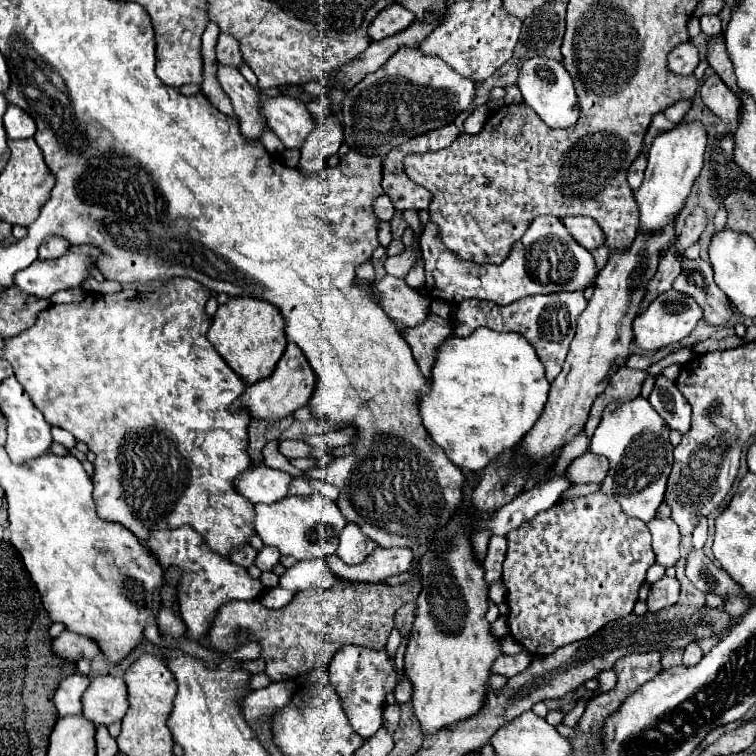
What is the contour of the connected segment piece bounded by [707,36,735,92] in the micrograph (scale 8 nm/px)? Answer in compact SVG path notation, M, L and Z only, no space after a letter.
M715 36L709 40L707 60L709 60L711 68L721 76L721 80L729 86L729 90L735 92L735 74L733 74L731 60L729 60L727 50L725 50L725 38L723 36Z

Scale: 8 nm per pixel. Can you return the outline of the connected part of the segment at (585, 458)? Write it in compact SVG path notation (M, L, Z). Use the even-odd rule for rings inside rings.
M585 452L583 456L575 458L569 468L567 468L567 476L571 478L571 484L587 484L587 482L603 482L603 478L607 476L609 470L609 462L603 456Z

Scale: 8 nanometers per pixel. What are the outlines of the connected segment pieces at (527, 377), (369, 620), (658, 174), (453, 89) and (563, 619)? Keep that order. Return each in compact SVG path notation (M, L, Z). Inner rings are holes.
M487 328L475 330L467 338L449 336L439 344L437 356L431 368L431 386L419 400L419 414L427 434L439 444L447 458L471 472L483 470L497 454L511 450L531 426L537 422L543 406L547 402L549 382L545 378L545 368L539 362L533 346L519 334L495 332Z
M413 578L399 586L339 582L331 590L309 590L305 596L303 592L297 592L295 598L279 610L263 608L259 600L231 600L217 612L209 632L209 642L217 650L233 652L239 646L237 634L247 632L247 638L261 646L265 674L271 682L283 682L303 676L315 668L327 668L333 654L347 644L373 650L385 648L393 630L395 612L403 604L417 600L419 592L421 582Z
M701 122L675 126L671 132L659 134L653 140L647 152L649 164L645 170L645 178L639 190L633 192L633 200L637 202L637 208L639 208L639 230L637 230L639 234L647 236L647 234L659 232L679 216L691 192L691 186L703 168L705 144L707 144L707 136Z
M419 46L399 48L395 56L391 56L377 72L365 76L353 90L345 94L341 108L345 144L351 150L357 150L367 156L385 156L391 148L419 134L451 124L457 118L457 114L469 110L473 98L475 98L475 82L471 78L463 78L461 74L457 74L439 56L425 56L421 54Z
M603 490L573 500L559 500L551 510L537 514L525 526L507 534L507 554L503 562L503 584L507 586L511 636L533 656L547 656L557 648L589 638L607 622L633 612L637 592L645 582L645 572L655 562L651 534L639 518L625 516L619 502Z

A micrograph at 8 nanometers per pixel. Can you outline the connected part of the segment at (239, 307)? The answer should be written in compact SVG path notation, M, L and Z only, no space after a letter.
M229 298L227 304L217 308L207 336L213 348L231 366L231 370L235 370L235 374L239 374L241 380L245 380L245 384L251 386L267 378L279 362L287 346L283 326L285 320L275 306L255 298Z

